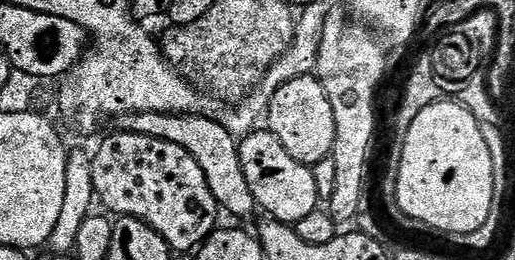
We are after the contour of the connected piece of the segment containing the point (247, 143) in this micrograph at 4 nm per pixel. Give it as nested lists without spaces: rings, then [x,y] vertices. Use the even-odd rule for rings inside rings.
[[[258,128],[240,139],[239,161],[243,164],[247,184],[251,187],[251,194],[255,196],[258,207],[262,211],[265,209],[272,221],[296,224],[303,220],[303,216],[311,216],[311,212],[319,209],[312,169],[295,160],[295,156],[290,156],[287,148],[279,144],[268,128]]]

